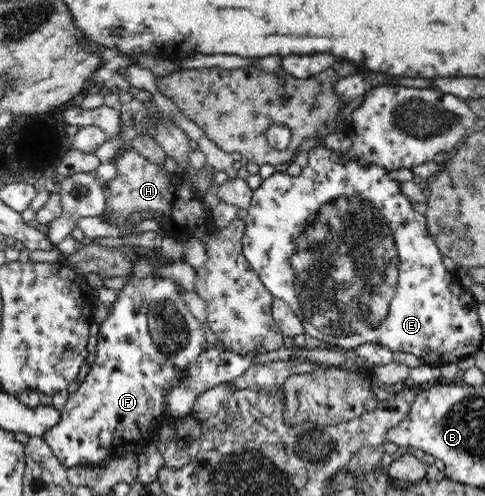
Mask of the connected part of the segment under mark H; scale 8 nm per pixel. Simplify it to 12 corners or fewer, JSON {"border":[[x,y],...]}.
{"border":[[126,148],[103,217],[199,239],[194,290],[224,350],[284,347],[273,296],[243,254],[244,219],[216,228],[184,175]]}

